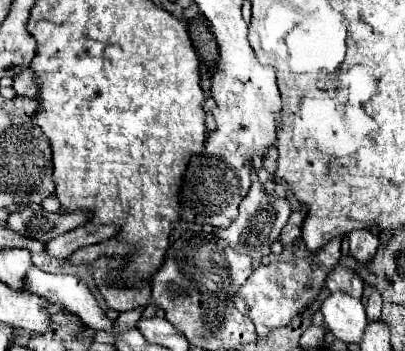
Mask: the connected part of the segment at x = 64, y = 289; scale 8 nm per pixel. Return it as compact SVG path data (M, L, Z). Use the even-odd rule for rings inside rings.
M31 268L31 272L27 274L25 290L61 304L69 312L77 314L83 324L91 326L97 332L113 328L113 320L109 320L105 312L101 312L89 288L75 276L47 274L39 268Z

